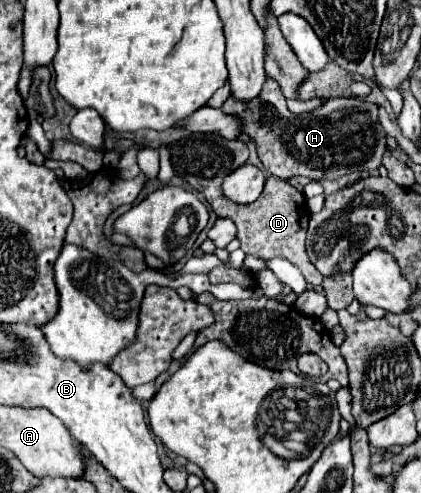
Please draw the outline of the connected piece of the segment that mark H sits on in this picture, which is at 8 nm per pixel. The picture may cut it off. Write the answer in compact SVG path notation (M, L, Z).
M267 77L255 103L239 103L239 99L231 97L223 103L225 113L239 115L245 121L243 131L255 139L259 157L269 173L279 179L301 175L313 181L323 181L339 179L349 173L375 171L381 165L387 143L385 131L377 121L375 103L367 103L359 97L335 97L327 99L323 107L311 113L293 115L281 93L283 91L279 91L275 79Z

